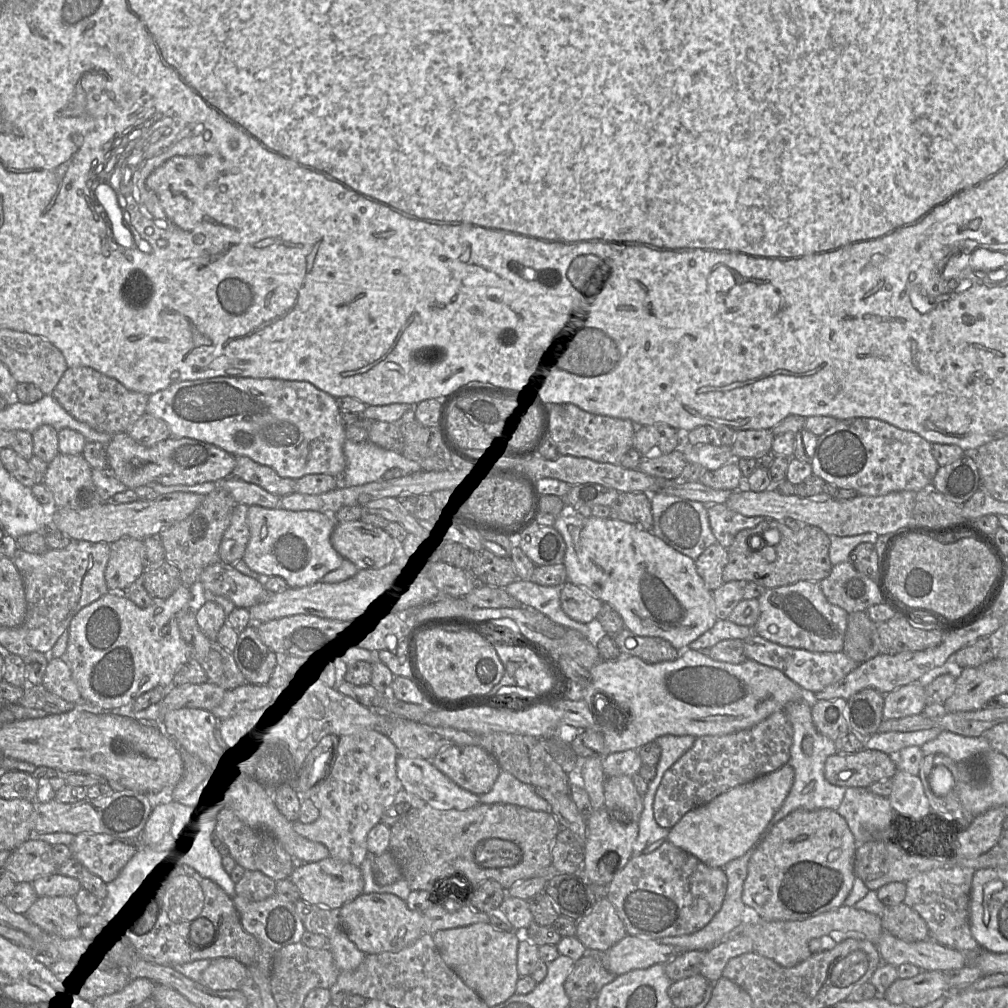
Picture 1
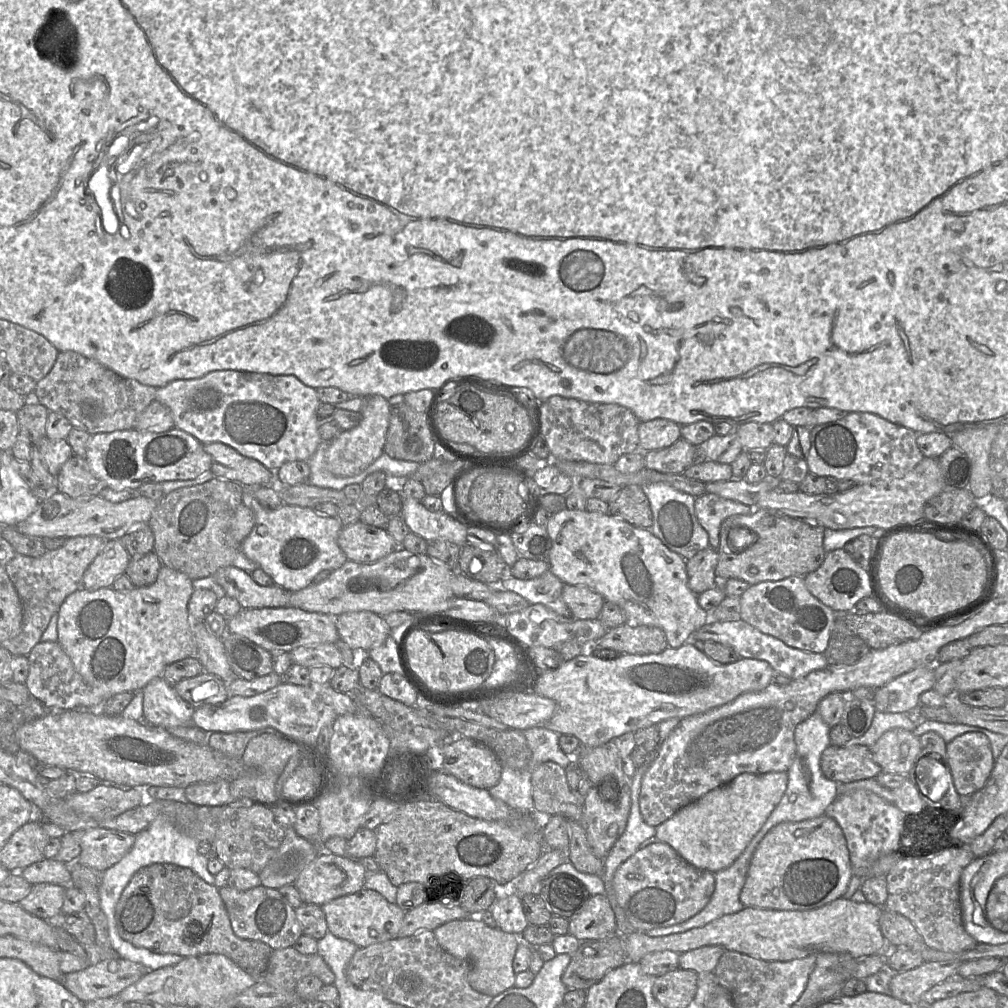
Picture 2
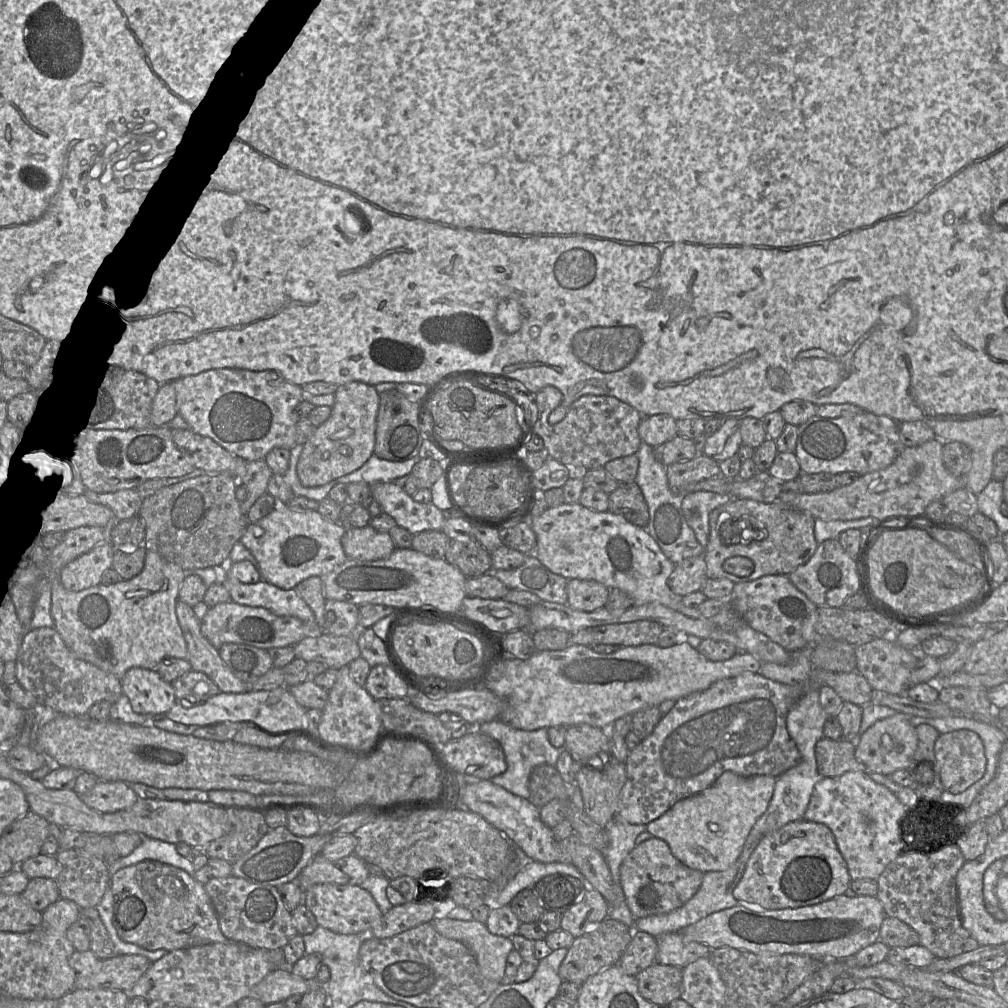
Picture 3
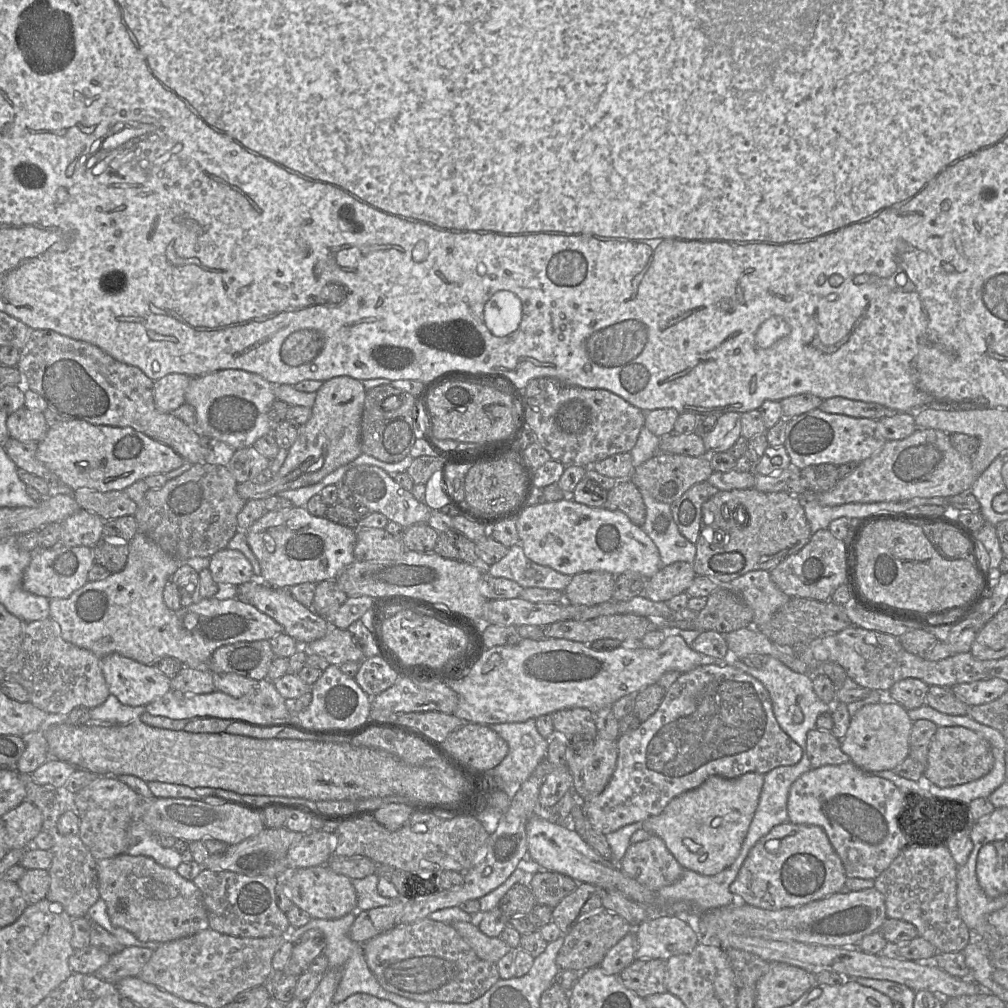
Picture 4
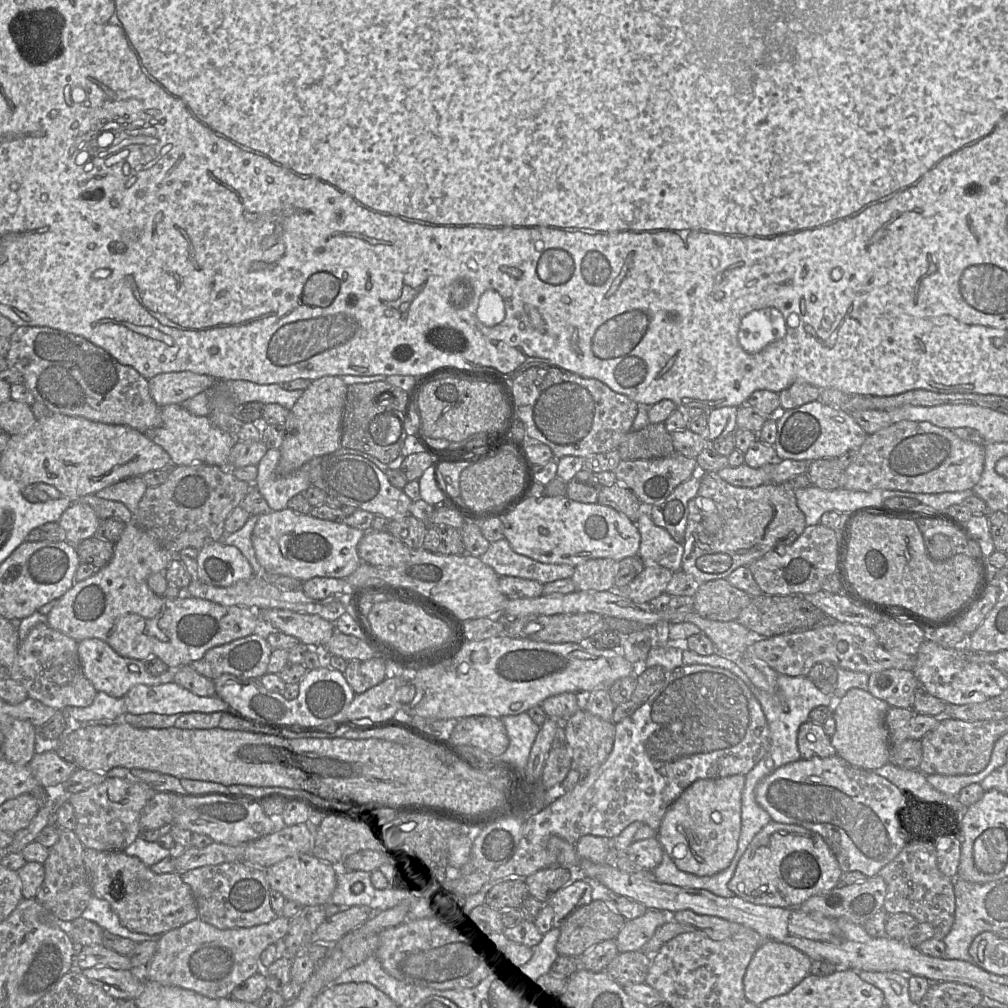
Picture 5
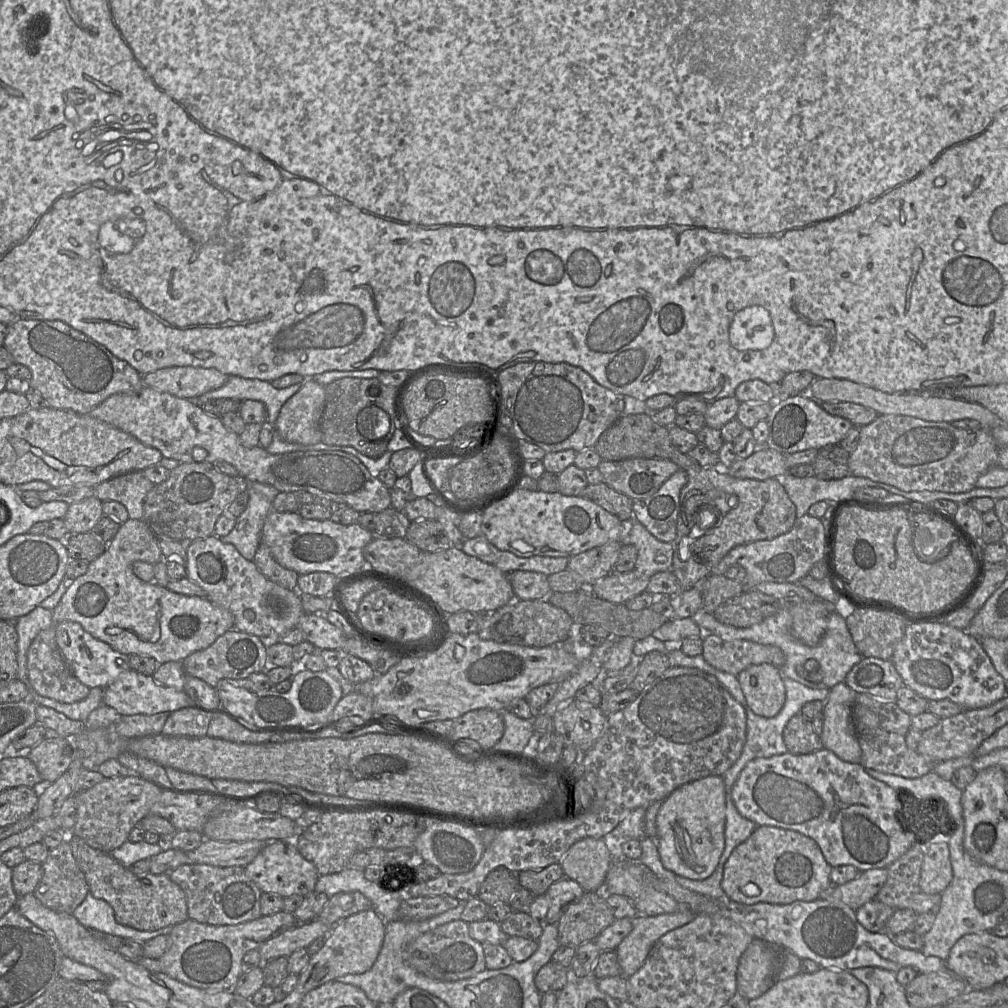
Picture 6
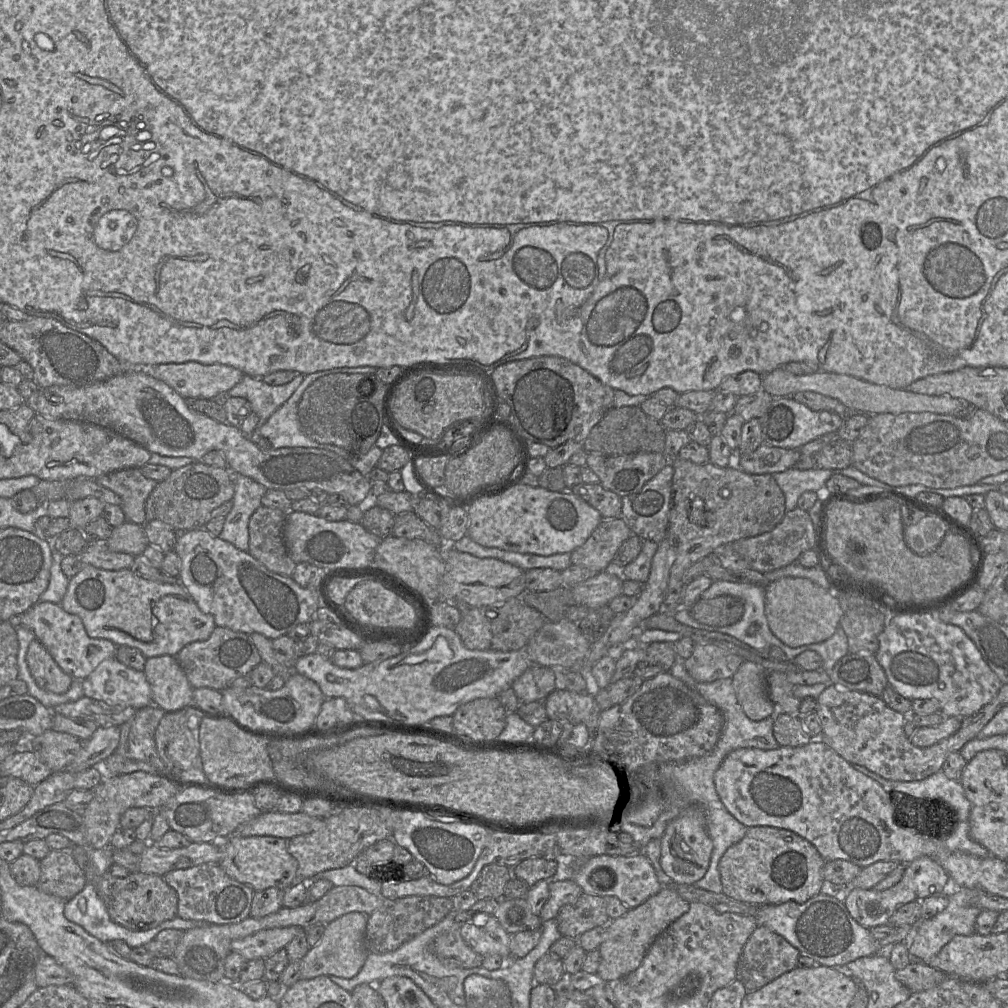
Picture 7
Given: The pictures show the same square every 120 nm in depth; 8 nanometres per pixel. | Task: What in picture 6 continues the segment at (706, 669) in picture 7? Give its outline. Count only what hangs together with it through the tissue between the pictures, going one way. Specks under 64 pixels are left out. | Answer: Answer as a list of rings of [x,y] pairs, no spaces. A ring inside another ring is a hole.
[[[710,633],[702,638],[702,656],[717,670],[738,676],[746,668],[768,663],[781,668],[786,657],[777,646],[763,645],[748,640],[725,640]]]

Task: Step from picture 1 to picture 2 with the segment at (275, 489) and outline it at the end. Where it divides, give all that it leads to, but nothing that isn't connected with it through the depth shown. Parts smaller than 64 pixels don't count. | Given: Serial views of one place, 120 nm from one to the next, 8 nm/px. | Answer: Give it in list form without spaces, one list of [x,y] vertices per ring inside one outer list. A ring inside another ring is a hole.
[[[223,443],[203,444],[212,458],[210,472],[217,478],[237,482],[244,487],[270,486],[276,483],[275,472],[255,459],[241,455]]]

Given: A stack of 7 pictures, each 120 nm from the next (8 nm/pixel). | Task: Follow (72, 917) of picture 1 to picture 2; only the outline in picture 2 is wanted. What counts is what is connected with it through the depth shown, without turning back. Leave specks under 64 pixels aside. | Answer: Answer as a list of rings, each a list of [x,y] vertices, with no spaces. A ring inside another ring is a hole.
[[[51,883],[34,884],[19,905],[28,913],[49,922],[60,922],[66,888]]]

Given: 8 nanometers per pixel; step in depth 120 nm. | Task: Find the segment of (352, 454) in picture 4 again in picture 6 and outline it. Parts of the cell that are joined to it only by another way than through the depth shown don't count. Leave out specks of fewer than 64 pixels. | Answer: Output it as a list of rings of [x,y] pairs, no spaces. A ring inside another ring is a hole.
[[[307,379],[302,388],[282,406],[275,422],[277,433],[287,442],[312,445],[322,442],[320,419],[325,406],[325,386]]]

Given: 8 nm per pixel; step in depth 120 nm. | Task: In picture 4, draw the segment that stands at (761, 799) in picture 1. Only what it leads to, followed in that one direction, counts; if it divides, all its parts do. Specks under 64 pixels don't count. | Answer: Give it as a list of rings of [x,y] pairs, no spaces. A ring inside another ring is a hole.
[[[747,772],[736,778],[708,777],[698,787],[673,798],[656,816],[642,821],[642,829],[660,837],[686,870],[714,875],[730,866],[739,854],[757,808],[764,775]]]

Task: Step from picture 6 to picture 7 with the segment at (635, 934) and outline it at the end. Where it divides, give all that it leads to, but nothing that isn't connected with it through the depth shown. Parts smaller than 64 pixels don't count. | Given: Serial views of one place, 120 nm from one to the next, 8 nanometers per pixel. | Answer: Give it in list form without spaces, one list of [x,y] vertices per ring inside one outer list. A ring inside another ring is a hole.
[[[663,886],[663,888],[645,902],[635,908],[631,908],[623,916],[610,920],[606,925],[605,939],[597,949],[600,953],[600,965],[597,975],[606,983],[614,983],[636,970],[653,943],[653,941],[676,919],[685,914],[690,907],[690,903],[679,896],[673,886]]]

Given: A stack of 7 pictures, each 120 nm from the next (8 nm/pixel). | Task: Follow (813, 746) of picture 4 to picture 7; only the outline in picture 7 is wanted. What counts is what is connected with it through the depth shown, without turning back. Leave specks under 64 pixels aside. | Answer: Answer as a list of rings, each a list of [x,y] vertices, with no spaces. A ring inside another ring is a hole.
[[[777,711],[773,723],[773,736],[779,746],[790,747],[805,745],[813,739],[799,715],[779,711]]]

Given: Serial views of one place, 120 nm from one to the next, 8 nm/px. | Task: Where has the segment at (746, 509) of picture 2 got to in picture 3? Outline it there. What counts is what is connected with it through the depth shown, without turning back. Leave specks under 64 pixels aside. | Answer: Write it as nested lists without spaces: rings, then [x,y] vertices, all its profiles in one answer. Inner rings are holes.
[[[693,491],[683,496],[681,503],[682,514],[704,548],[707,545],[710,533],[710,513],[732,499],[731,495],[709,491]]]

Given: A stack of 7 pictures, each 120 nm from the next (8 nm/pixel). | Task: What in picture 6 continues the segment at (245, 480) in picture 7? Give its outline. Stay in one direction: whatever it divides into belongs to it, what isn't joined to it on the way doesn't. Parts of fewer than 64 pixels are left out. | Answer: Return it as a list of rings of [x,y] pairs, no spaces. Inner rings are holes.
[[[248,489],[248,505],[236,518],[231,532],[221,538],[224,543],[234,545],[237,551],[247,560],[253,561],[260,544],[260,535],[265,519],[272,509],[272,502],[263,494]]]

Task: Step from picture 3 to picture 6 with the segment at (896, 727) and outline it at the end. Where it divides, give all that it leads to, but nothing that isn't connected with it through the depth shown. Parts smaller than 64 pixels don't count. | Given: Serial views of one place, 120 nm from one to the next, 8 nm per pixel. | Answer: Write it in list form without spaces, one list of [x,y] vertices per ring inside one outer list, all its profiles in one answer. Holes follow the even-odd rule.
[[[844,682],[829,689],[824,703],[823,729],[820,735],[823,746],[840,759],[861,763],[862,751],[852,722],[852,706],[857,693]]]

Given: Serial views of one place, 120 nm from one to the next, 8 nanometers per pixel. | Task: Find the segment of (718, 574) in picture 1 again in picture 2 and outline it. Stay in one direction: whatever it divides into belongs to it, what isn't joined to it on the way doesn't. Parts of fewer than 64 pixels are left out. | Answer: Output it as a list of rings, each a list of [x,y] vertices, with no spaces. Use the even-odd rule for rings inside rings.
[[[708,547],[686,560],[688,585],[696,595],[707,591],[719,583],[715,574],[718,558],[717,550]]]

